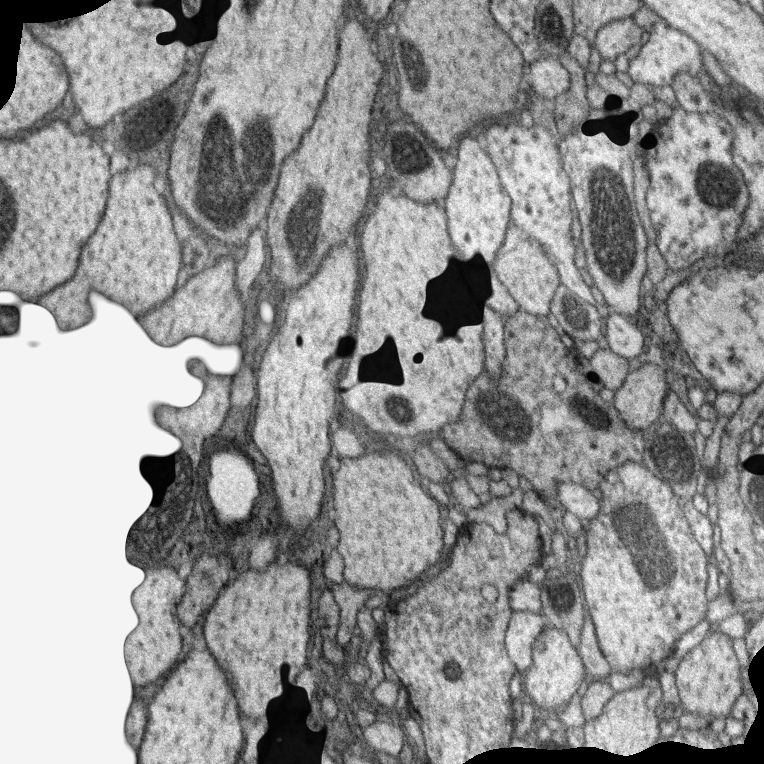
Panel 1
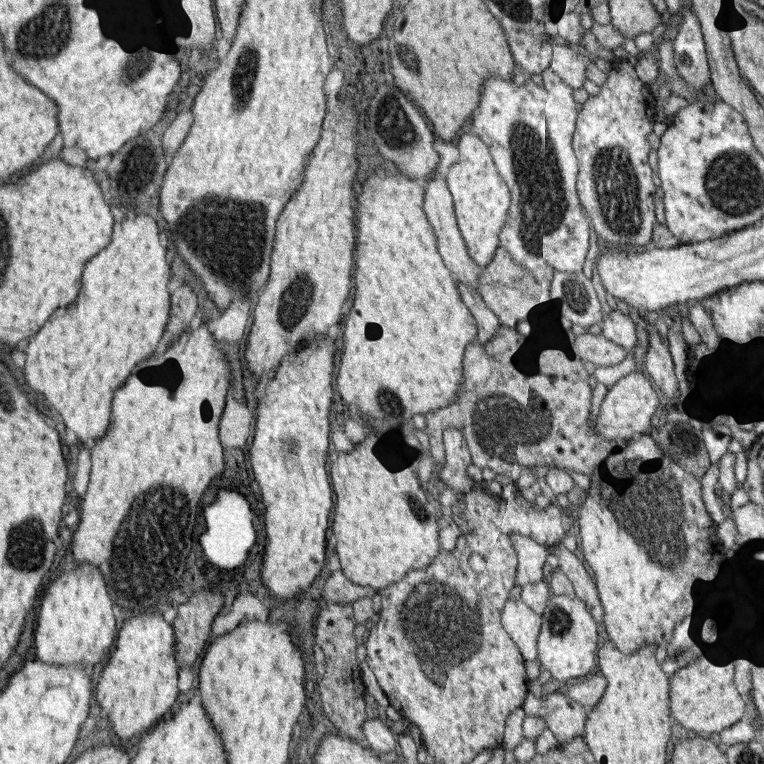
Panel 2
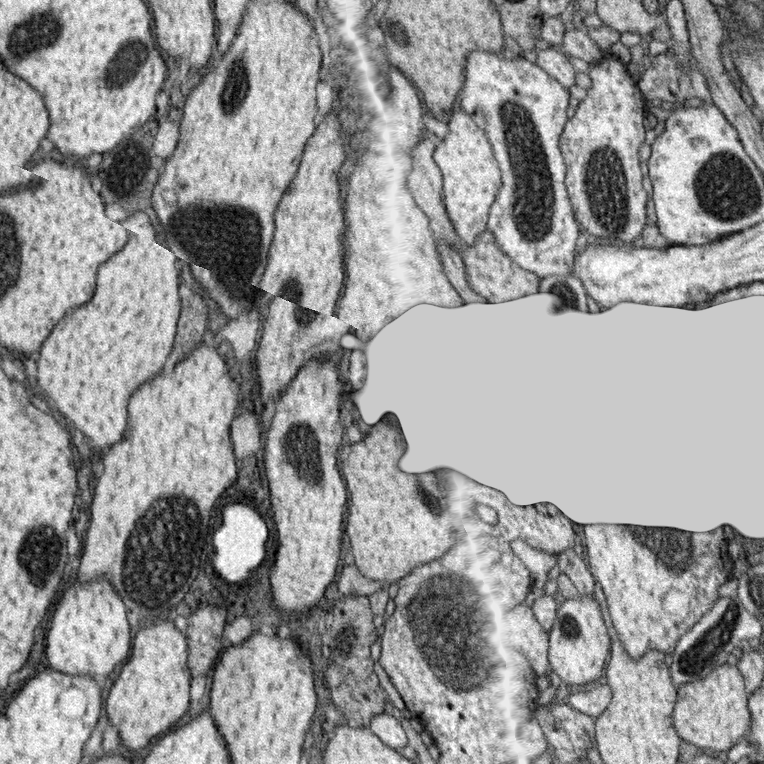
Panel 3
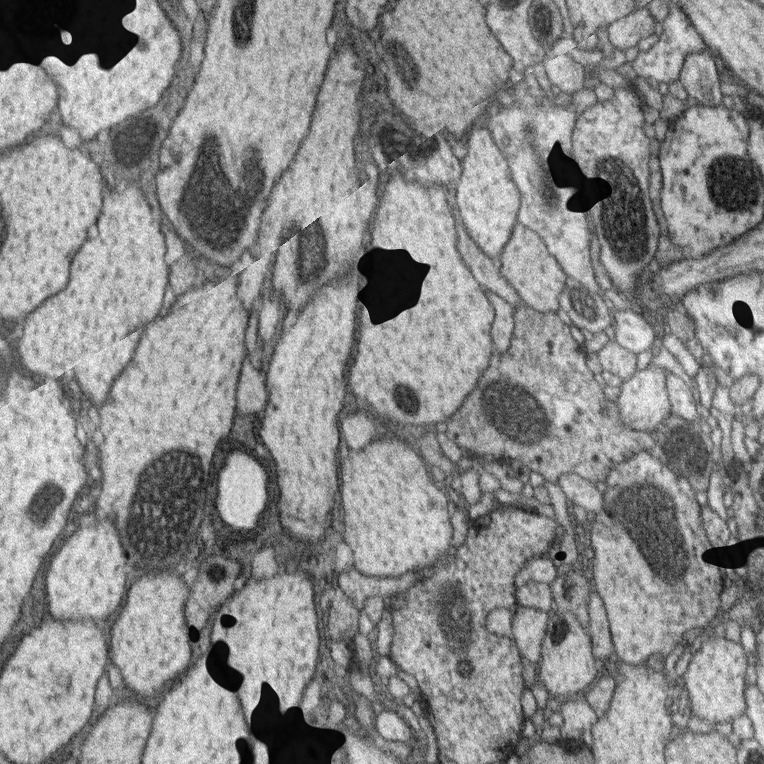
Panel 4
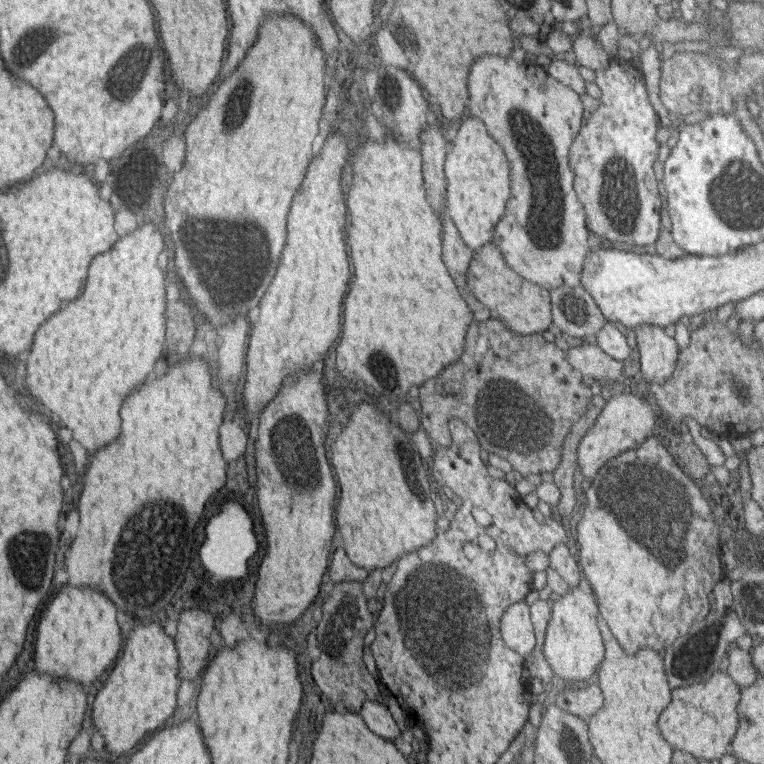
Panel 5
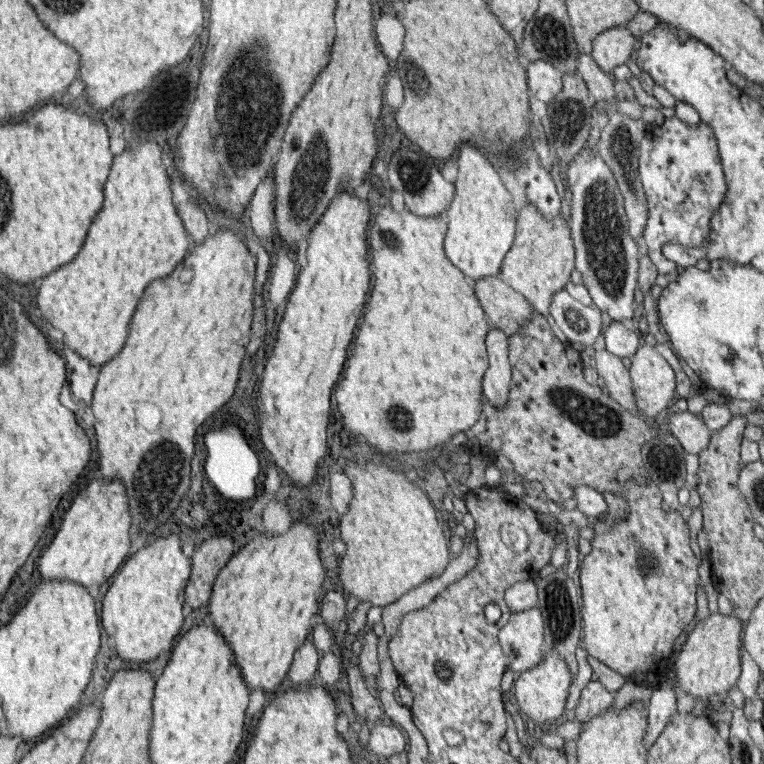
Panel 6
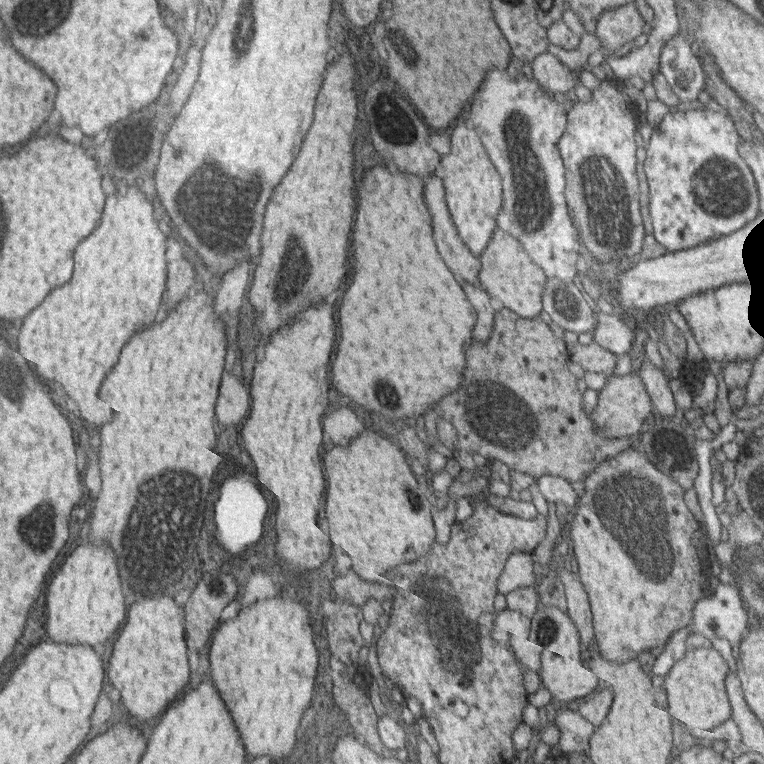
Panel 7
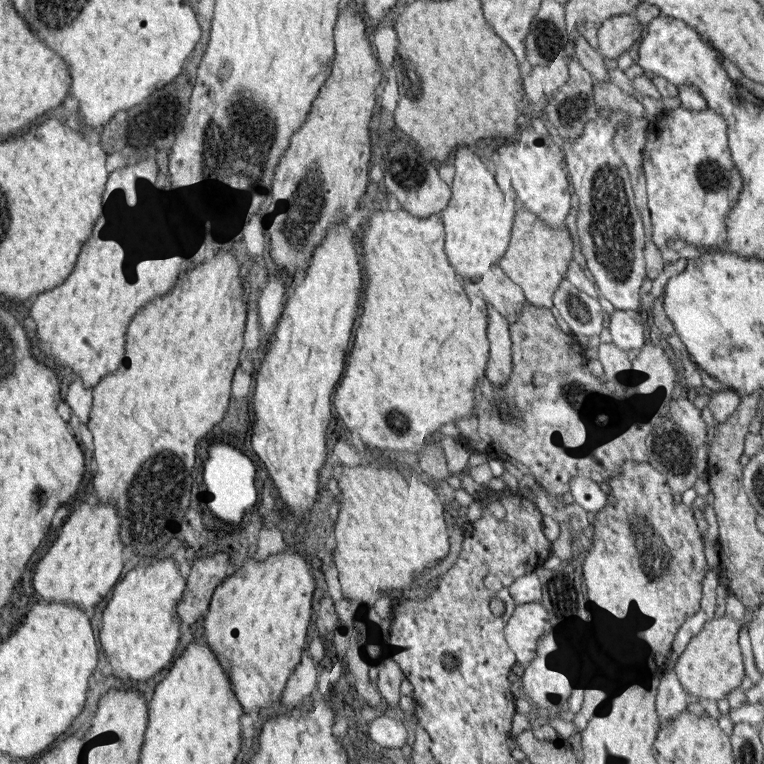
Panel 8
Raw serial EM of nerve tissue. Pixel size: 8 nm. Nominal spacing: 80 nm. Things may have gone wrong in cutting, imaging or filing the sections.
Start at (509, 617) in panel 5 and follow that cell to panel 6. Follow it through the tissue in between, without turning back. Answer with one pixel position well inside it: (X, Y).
(522, 638)

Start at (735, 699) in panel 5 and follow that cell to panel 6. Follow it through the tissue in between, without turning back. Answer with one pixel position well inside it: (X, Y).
(710, 665)

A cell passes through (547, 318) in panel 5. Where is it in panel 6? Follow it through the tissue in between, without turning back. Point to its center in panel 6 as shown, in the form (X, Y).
(543, 258)

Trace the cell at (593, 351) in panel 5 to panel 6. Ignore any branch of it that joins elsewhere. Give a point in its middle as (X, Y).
(617, 379)

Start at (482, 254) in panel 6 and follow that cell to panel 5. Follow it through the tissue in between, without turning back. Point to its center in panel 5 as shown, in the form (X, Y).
(478, 185)

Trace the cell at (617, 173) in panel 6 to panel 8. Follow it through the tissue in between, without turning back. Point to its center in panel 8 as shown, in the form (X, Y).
(630, 142)

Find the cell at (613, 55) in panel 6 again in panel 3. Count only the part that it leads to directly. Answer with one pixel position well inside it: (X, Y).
(623, 10)

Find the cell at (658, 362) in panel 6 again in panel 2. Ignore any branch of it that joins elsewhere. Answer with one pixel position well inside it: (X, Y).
(629, 409)

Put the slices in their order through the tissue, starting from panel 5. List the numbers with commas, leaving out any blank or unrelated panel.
5, 3, 2, 7, 4, 1, 8, 6

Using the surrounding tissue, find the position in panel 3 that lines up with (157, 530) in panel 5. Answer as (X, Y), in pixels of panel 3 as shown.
(168, 539)

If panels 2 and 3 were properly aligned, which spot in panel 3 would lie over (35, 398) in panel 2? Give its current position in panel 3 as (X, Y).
(48, 396)

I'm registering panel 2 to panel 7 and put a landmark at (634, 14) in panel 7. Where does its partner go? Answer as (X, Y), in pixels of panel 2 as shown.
(644, 7)

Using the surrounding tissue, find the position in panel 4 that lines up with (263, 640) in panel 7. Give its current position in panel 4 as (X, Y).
(264, 630)

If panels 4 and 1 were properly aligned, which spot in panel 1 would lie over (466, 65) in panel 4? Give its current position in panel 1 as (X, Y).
(475, 59)

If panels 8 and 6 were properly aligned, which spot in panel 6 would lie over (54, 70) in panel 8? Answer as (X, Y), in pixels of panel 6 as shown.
(57, 63)

